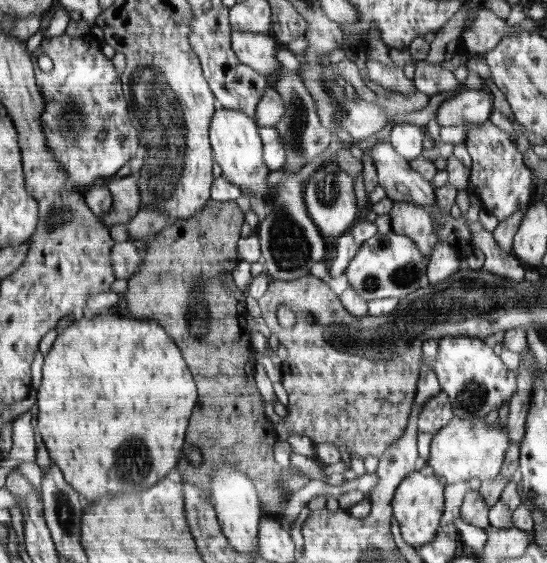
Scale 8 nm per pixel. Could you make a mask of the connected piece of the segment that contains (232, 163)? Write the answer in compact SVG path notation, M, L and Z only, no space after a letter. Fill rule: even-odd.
M221 109L215 111L211 119L210 142L214 144L215 161L221 166L221 176L242 189L242 193L259 195L266 202L275 195L275 187L269 187L267 177L272 172L263 158L261 127L255 123L254 118L245 112Z

